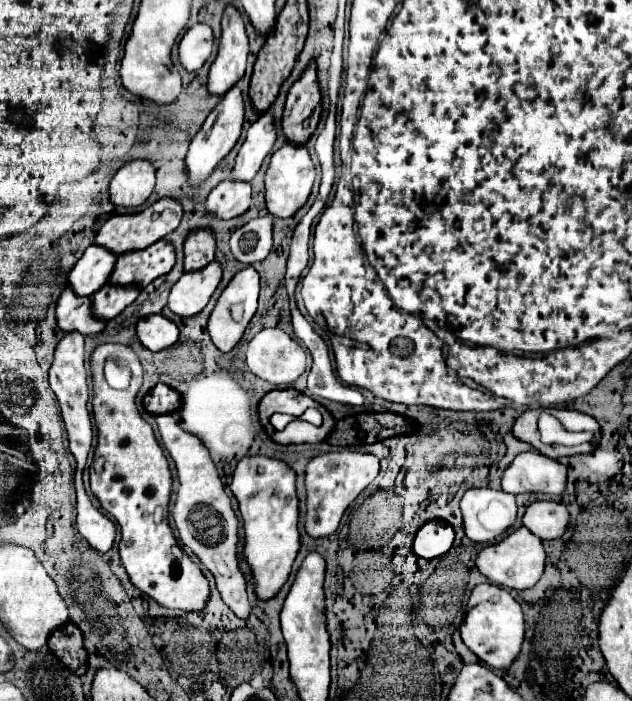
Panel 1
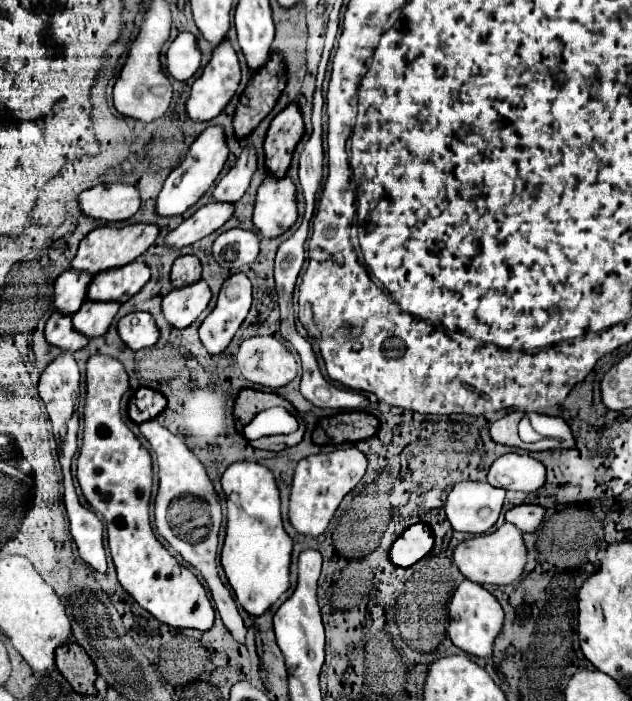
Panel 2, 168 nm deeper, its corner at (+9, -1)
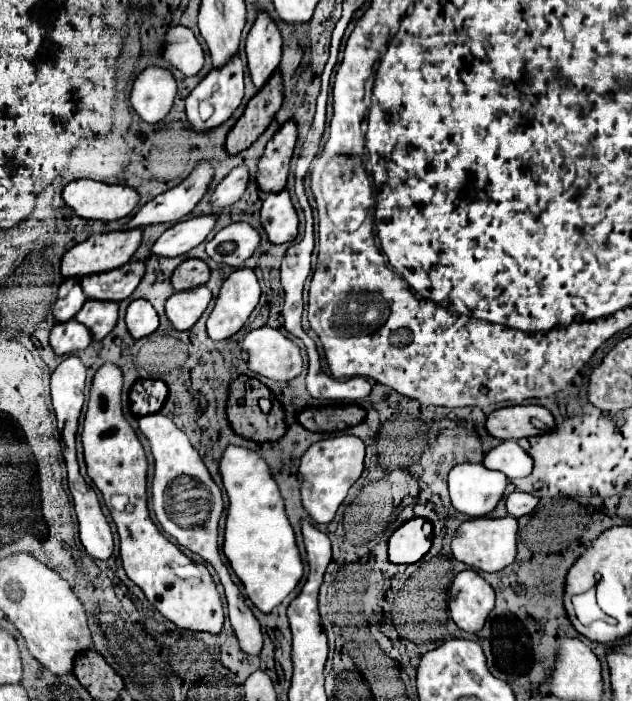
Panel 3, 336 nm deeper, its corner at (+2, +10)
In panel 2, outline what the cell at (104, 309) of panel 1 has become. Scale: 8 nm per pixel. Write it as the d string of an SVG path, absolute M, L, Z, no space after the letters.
M86 300L80 310L72 316L74 328L82 334L86 334L88 338L94 336L102 336L110 322L114 320L116 312L118 312L120 304L118 302L94 302L94 300Z

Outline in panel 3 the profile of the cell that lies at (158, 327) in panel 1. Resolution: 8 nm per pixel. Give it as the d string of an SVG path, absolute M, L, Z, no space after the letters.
M135 299L127 307L125 321L127 321L127 329L133 339L147 337L159 327L159 317L147 299Z

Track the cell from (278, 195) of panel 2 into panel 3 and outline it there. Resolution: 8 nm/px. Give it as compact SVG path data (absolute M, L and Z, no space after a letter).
M287 189L267 195L261 207L261 225L267 233L269 243L273 245L289 243L297 237L299 221Z

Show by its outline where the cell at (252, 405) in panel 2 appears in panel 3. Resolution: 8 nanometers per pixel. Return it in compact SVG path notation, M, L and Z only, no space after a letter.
M239 375L231 385L229 385L229 399L227 399L227 419L231 429L245 439L251 441L277 441L283 433L285 433L285 421L283 421L283 407L279 405L279 401L273 401L273 407L269 411L269 415L261 413L257 401L263 395L271 395L271 391L261 385L259 379L255 377L247 377L247 375Z

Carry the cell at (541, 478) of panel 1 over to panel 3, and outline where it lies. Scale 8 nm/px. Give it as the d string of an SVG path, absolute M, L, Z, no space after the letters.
M503 441L501 445L493 447L485 455L483 465L505 473L509 479L527 477L533 471L533 459L517 445L517 441Z

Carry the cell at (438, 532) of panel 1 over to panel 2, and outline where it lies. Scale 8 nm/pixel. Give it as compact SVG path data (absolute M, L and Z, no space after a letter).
M412 524L404 534L392 544L390 550L390 560L396 566L408 568L422 560L434 546L434 534L428 524Z

